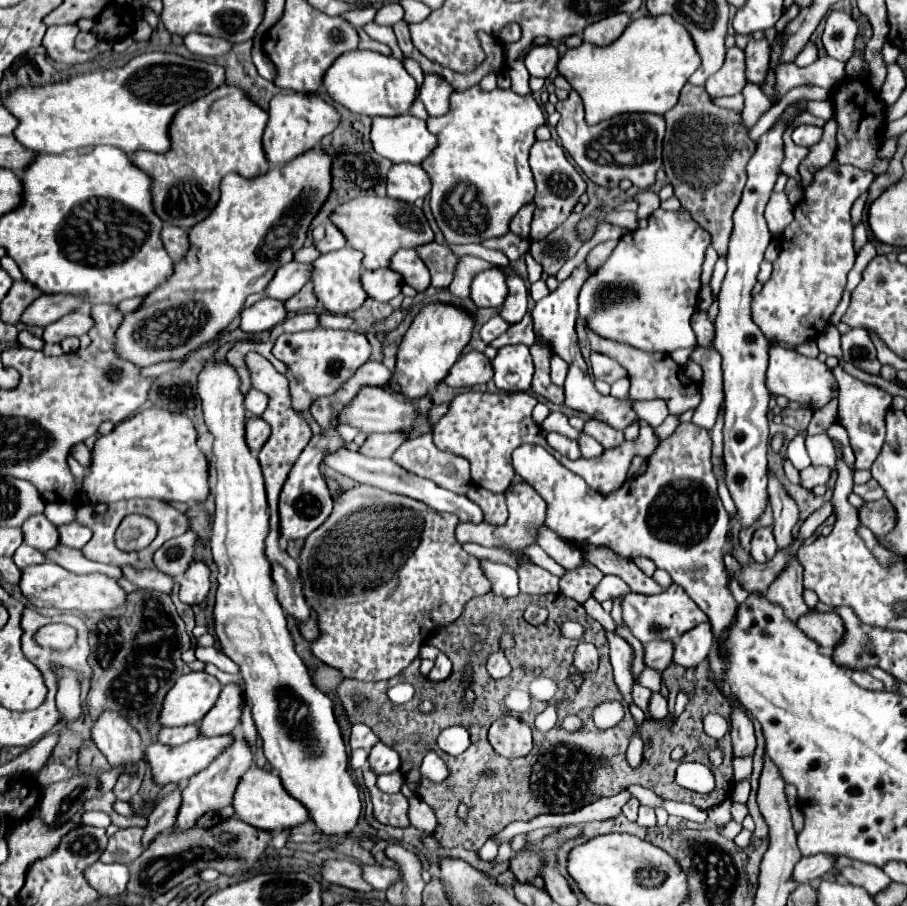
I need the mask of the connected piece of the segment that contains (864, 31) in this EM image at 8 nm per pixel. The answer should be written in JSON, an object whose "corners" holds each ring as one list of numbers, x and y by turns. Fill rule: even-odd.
{"corners":[[862,14,862,16,858,16,858,38,856,38,856,52,864,52,864,48,866,48,866,44,868,44,868,40,872,38,872,26,870,26,870,22,868,22,868,18]]}

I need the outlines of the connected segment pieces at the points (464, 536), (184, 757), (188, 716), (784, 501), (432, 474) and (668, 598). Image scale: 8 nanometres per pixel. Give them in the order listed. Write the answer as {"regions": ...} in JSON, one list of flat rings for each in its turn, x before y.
{"regions":[[[526,482,520,484,512,484,512,488,506,490,506,502,508,502,508,520,502,526,492,526,488,522,480,522,480,524,470,524,470,522,460,522,456,528,456,536,462,544,466,542,474,542,486,548,500,548,506,546,512,552,524,552,528,546,536,544,536,534,538,528,544,526,546,520,546,502,544,498]],[[200,736,176,748,152,744,144,750,144,762,150,764,154,784,164,788,166,784,178,784,180,780,186,780,206,768,230,742,230,736]],[[188,672,176,680,162,702,158,716,160,726,200,724,204,714,214,706,222,686,206,672]],[[768,474,768,494,770,494,770,506,774,512,774,538,778,542,778,548,786,548,792,538,792,528,798,520,798,506,796,502,786,494,782,484,776,480,774,474]],[[420,434,412,440,406,440,390,458,392,458,392,462,406,468,408,472,412,472,416,476,422,476,422,478,428,478,428,480,436,482,438,486,442,486,446,490,452,490,456,494,466,494,470,484,472,484,472,480,470,480,470,462,462,456,438,450,432,442,432,434]],[[672,583,662,594,644,596,628,592,622,600,622,620,630,628,630,632,642,642,650,640,678,640,690,628,708,622,708,616,696,608,696,602,684,592,684,588]]]}

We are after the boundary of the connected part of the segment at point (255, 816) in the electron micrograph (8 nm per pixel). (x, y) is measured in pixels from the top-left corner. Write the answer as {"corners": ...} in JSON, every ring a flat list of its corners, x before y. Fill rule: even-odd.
{"corners":[[260,766,248,768,248,772,240,778,240,782,234,790,234,796,232,796,232,808,240,820,244,820,256,828,270,830,270,832,282,830,286,826,298,826,304,820,308,820,306,808,284,790,280,778]]}

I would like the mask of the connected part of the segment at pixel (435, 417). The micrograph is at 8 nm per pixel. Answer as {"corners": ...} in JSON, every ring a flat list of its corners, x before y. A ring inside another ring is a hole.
{"corners":[[446,402,446,404,438,404,438,406,432,406,432,408,428,410,428,414,426,414,426,418,428,418,430,426,436,426,436,424,440,422,440,418,448,412,448,408,450,408,450,404,448,404,448,402]]}

